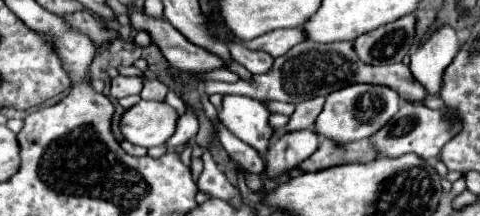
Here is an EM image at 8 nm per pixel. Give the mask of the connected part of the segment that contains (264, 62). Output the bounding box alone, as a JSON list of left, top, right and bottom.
[227,40,273,74]

